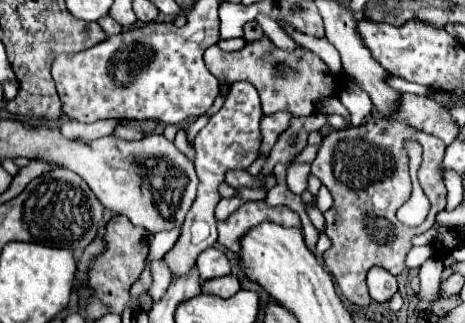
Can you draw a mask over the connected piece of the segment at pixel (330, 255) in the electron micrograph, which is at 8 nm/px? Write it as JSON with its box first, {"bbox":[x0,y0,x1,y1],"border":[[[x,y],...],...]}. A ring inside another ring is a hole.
{"bbox":[311,118,445,306],"border":[[[369,118],[359,128],[351,126],[325,136],[319,154],[311,164],[311,174],[315,174],[327,186],[335,200],[333,208],[325,212],[325,234],[333,240],[333,246],[323,254],[323,260],[337,280],[341,294],[357,306],[371,304],[371,296],[365,284],[367,272],[373,266],[381,266],[393,276],[401,274],[405,270],[405,256],[411,250],[411,238],[435,224],[435,216],[427,216],[421,226],[409,228],[401,226],[395,216],[411,196],[409,158],[405,152],[407,140],[417,140],[421,146],[425,144],[425,154],[437,154],[437,146],[439,154],[443,154],[445,144],[435,136],[429,136],[421,130],[417,132],[397,120]]]}

